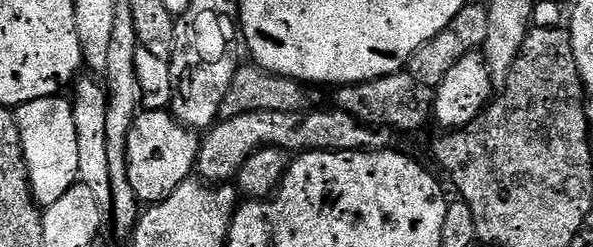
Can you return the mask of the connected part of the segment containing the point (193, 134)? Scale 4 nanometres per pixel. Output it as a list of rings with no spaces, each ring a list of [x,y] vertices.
[[[168,109],[138,113],[127,136],[127,180],[135,188],[138,202],[156,204],[167,200],[196,171],[200,151],[198,131],[189,129]]]

